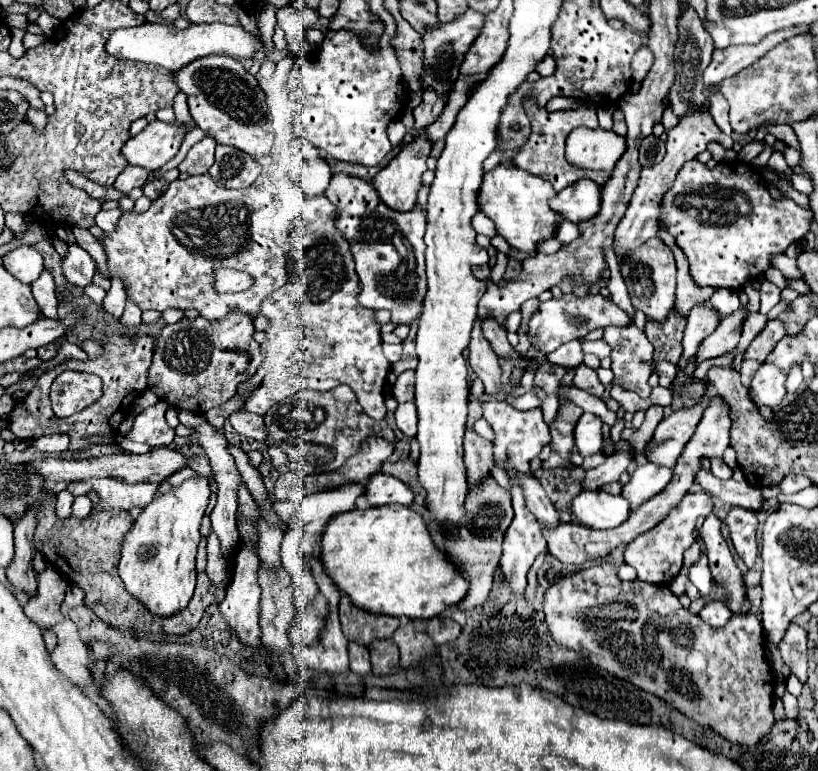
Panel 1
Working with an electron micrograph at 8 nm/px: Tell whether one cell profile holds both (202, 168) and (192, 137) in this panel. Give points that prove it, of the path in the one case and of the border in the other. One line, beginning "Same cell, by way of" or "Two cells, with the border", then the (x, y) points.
Two cells, with the border (177, 168), (178, 164), (186, 157), (188, 150), (194, 144), (200, 142), (200, 140), (205, 139), (206, 136)

